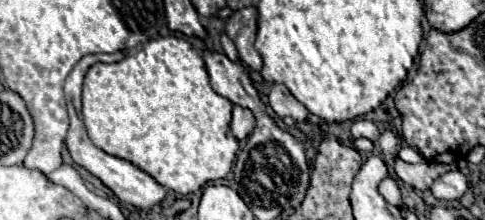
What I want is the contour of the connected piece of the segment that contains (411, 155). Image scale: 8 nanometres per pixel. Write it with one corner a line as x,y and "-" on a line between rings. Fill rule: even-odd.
404,145
399,153
398,156
405,162
407,163
412,163
412,164
416,164
419,162
424,161
424,157
422,157
422,155
417,152
416,149
408,146
408,145

